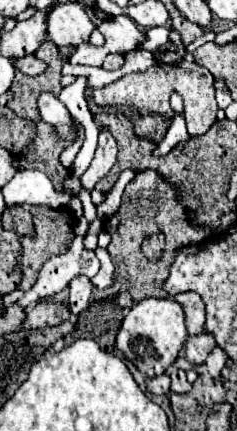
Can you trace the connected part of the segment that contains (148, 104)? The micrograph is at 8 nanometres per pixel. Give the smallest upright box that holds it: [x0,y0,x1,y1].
[94,59,219,135]

